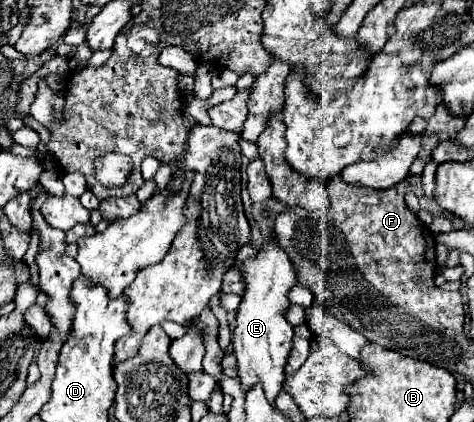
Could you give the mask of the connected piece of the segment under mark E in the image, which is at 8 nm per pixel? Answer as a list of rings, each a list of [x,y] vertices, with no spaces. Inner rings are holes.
[[[272,237],[262,245],[260,253],[246,261],[244,267],[246,291],[238,307],[236,327],[232,333],[232,347],[236,355],[236,375],[242,391],[250,391],[254,385],[262,385],[266,399],[274,405],[276,395],[284,383],[284,365],[292,349],[292,325],[284,319],[284,311],[290,307],[288,291],[296,285],[296,275],[288,255],[276,245]]]

